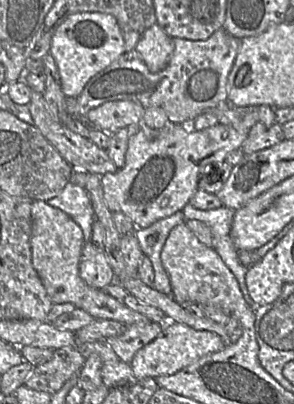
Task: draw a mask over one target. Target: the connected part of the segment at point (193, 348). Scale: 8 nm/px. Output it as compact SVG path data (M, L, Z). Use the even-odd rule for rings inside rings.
M168 322L153 341L142 347L130 361L135 380L173 375L198 359L224 349L221 337L211 331L195 330L185 324Z

